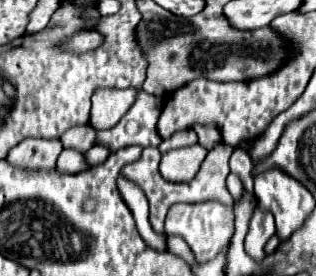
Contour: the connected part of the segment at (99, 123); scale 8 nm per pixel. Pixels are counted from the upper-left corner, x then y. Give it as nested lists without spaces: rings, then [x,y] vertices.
[[[99,89],[93,94],[89,124],[95,130],[113,128],[135,101],[137,89]]]

